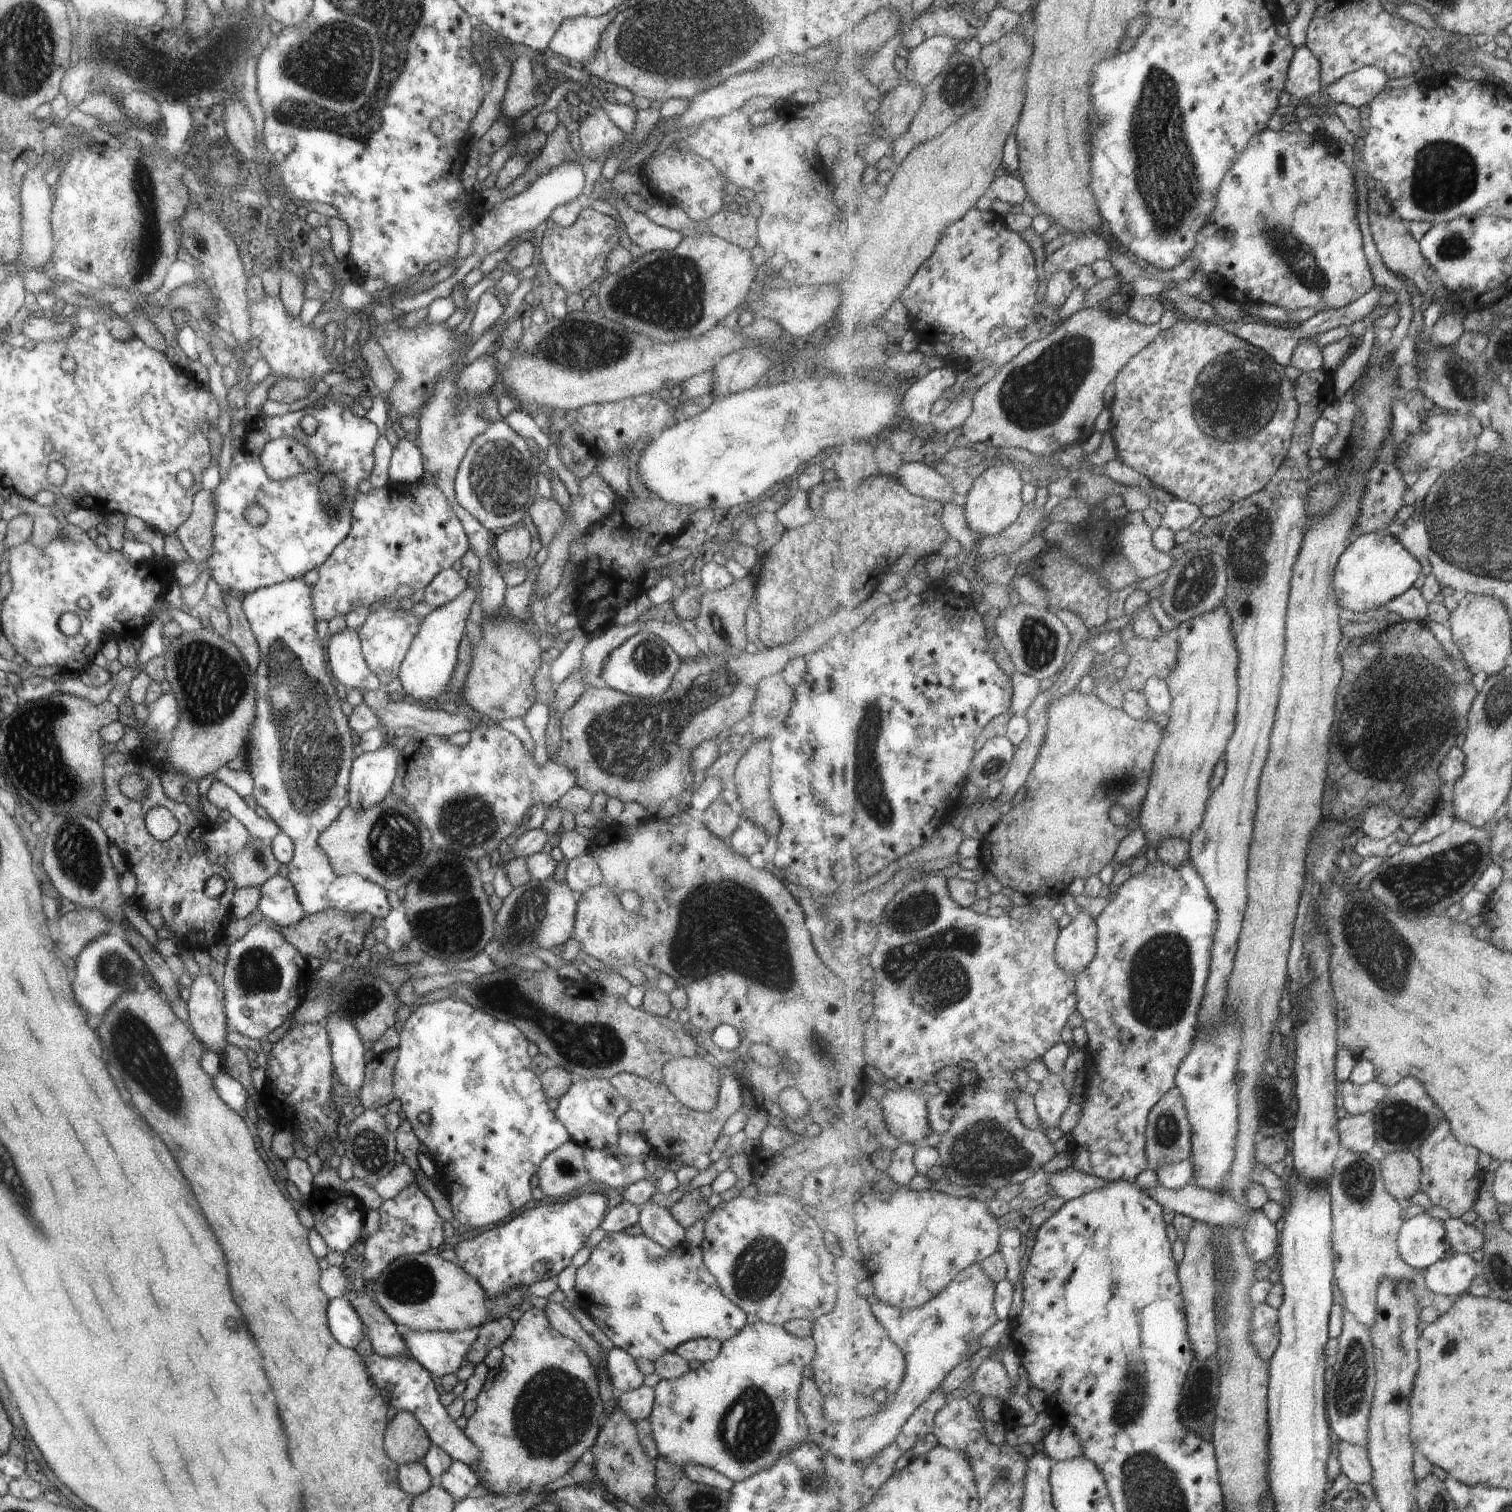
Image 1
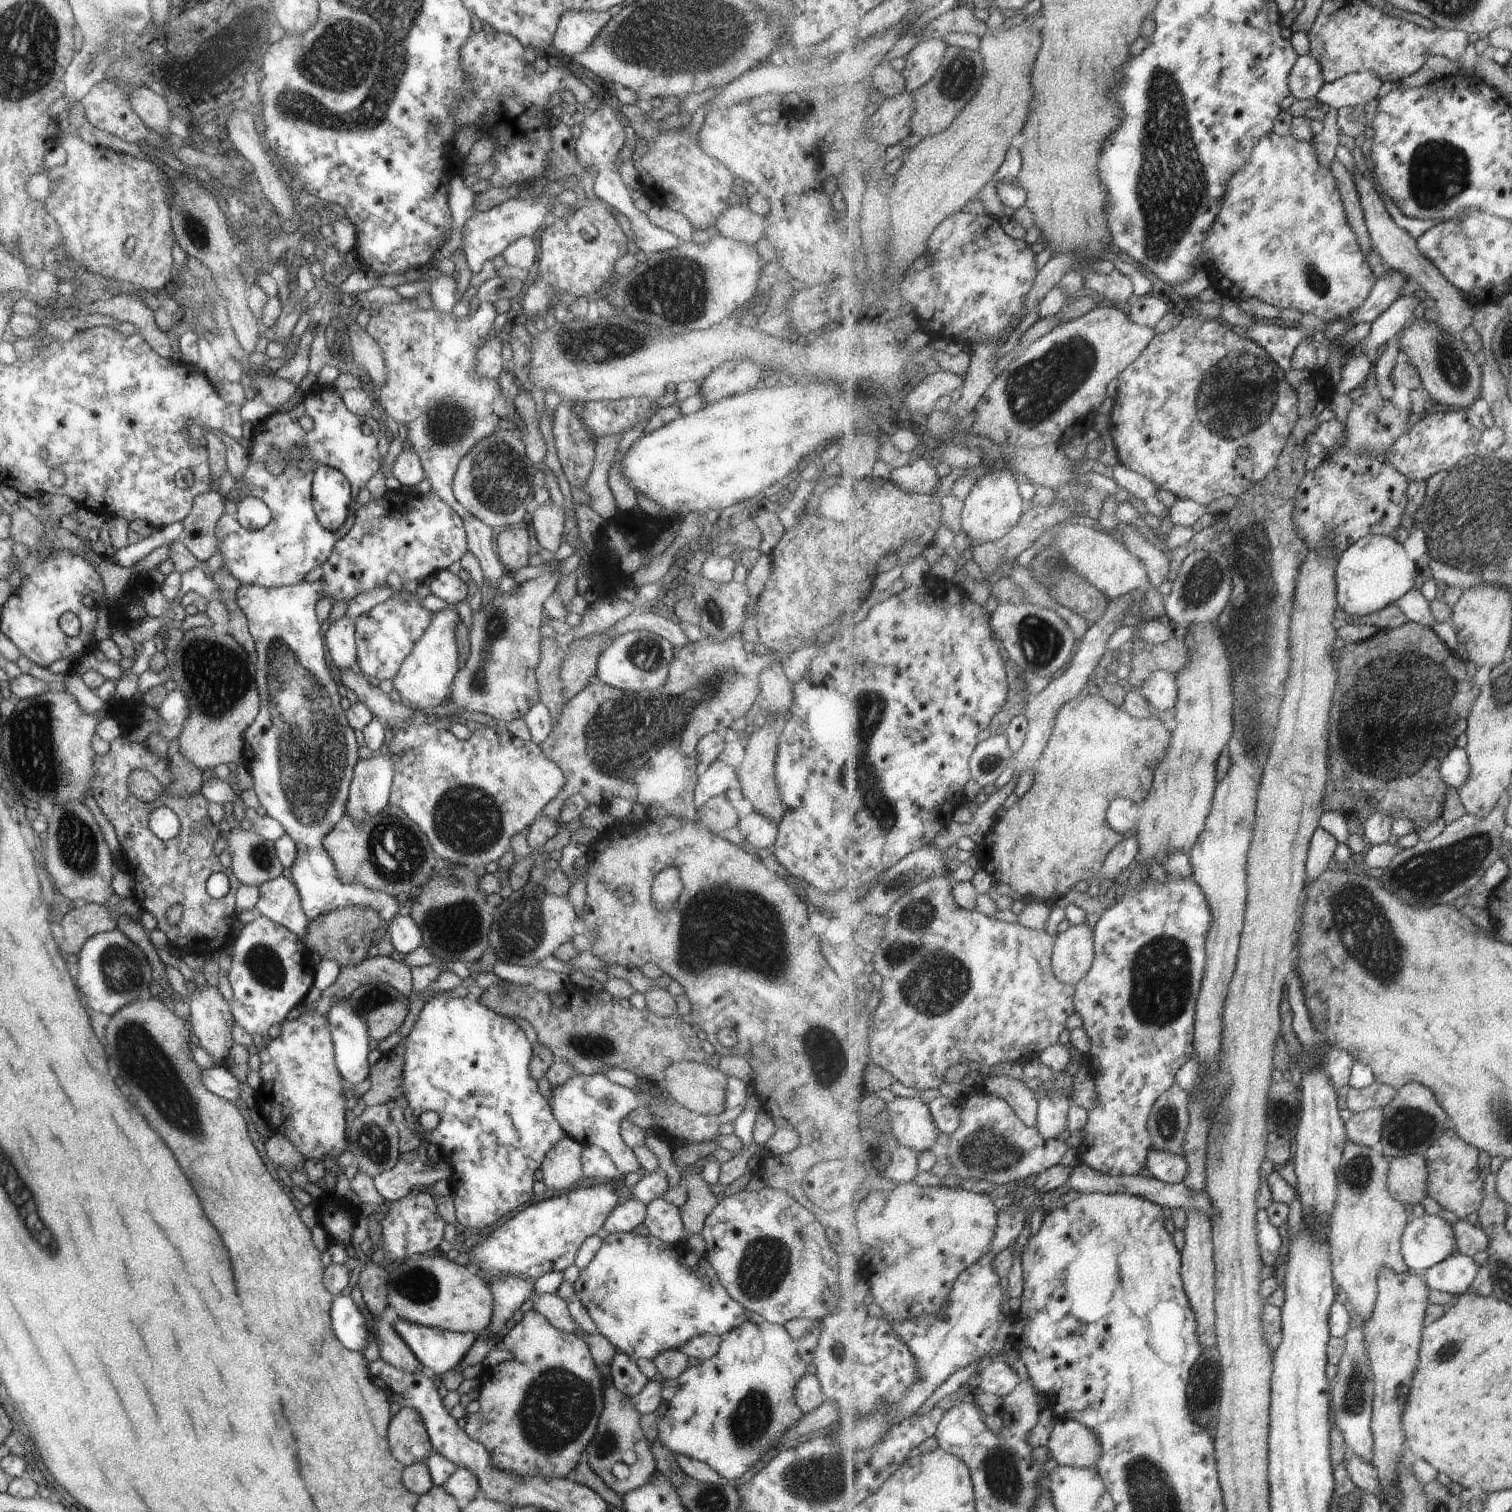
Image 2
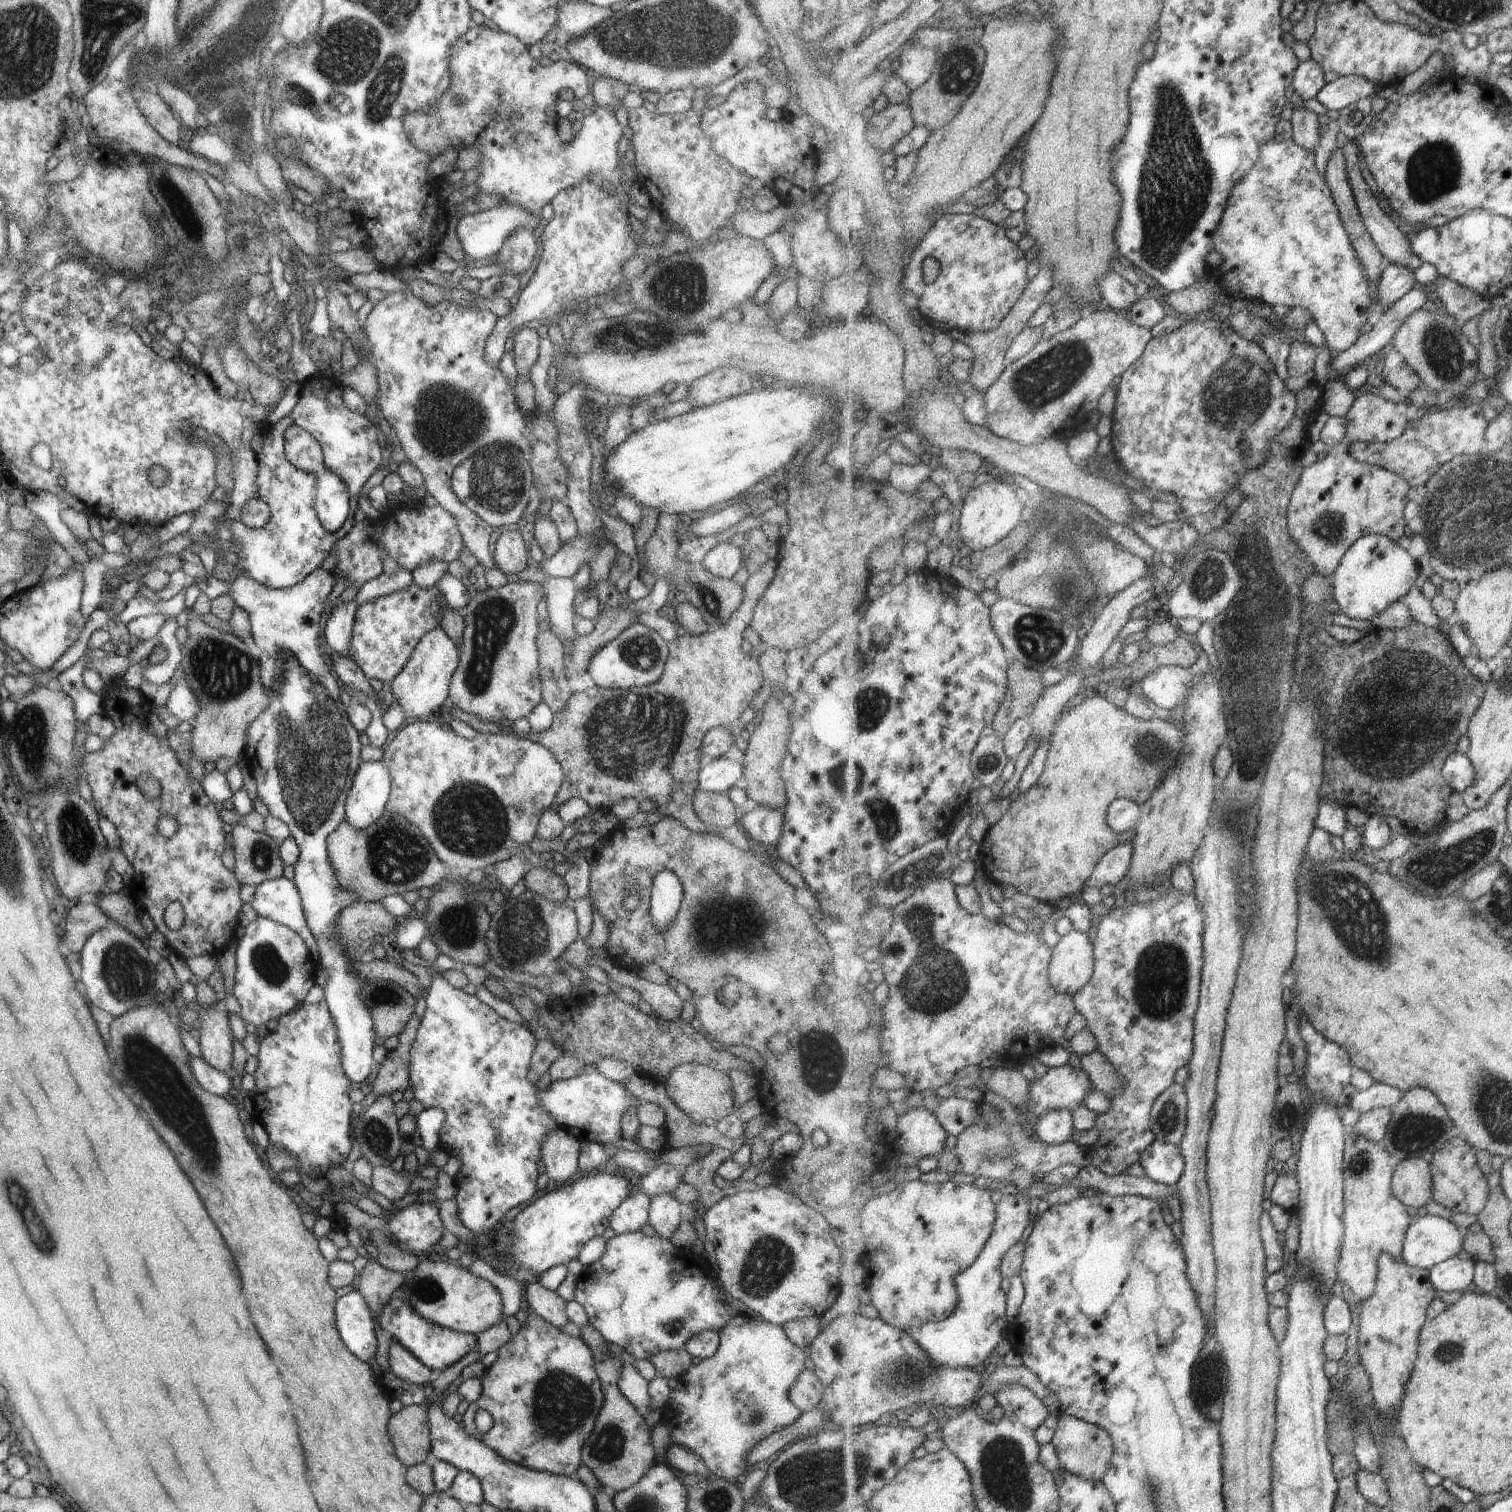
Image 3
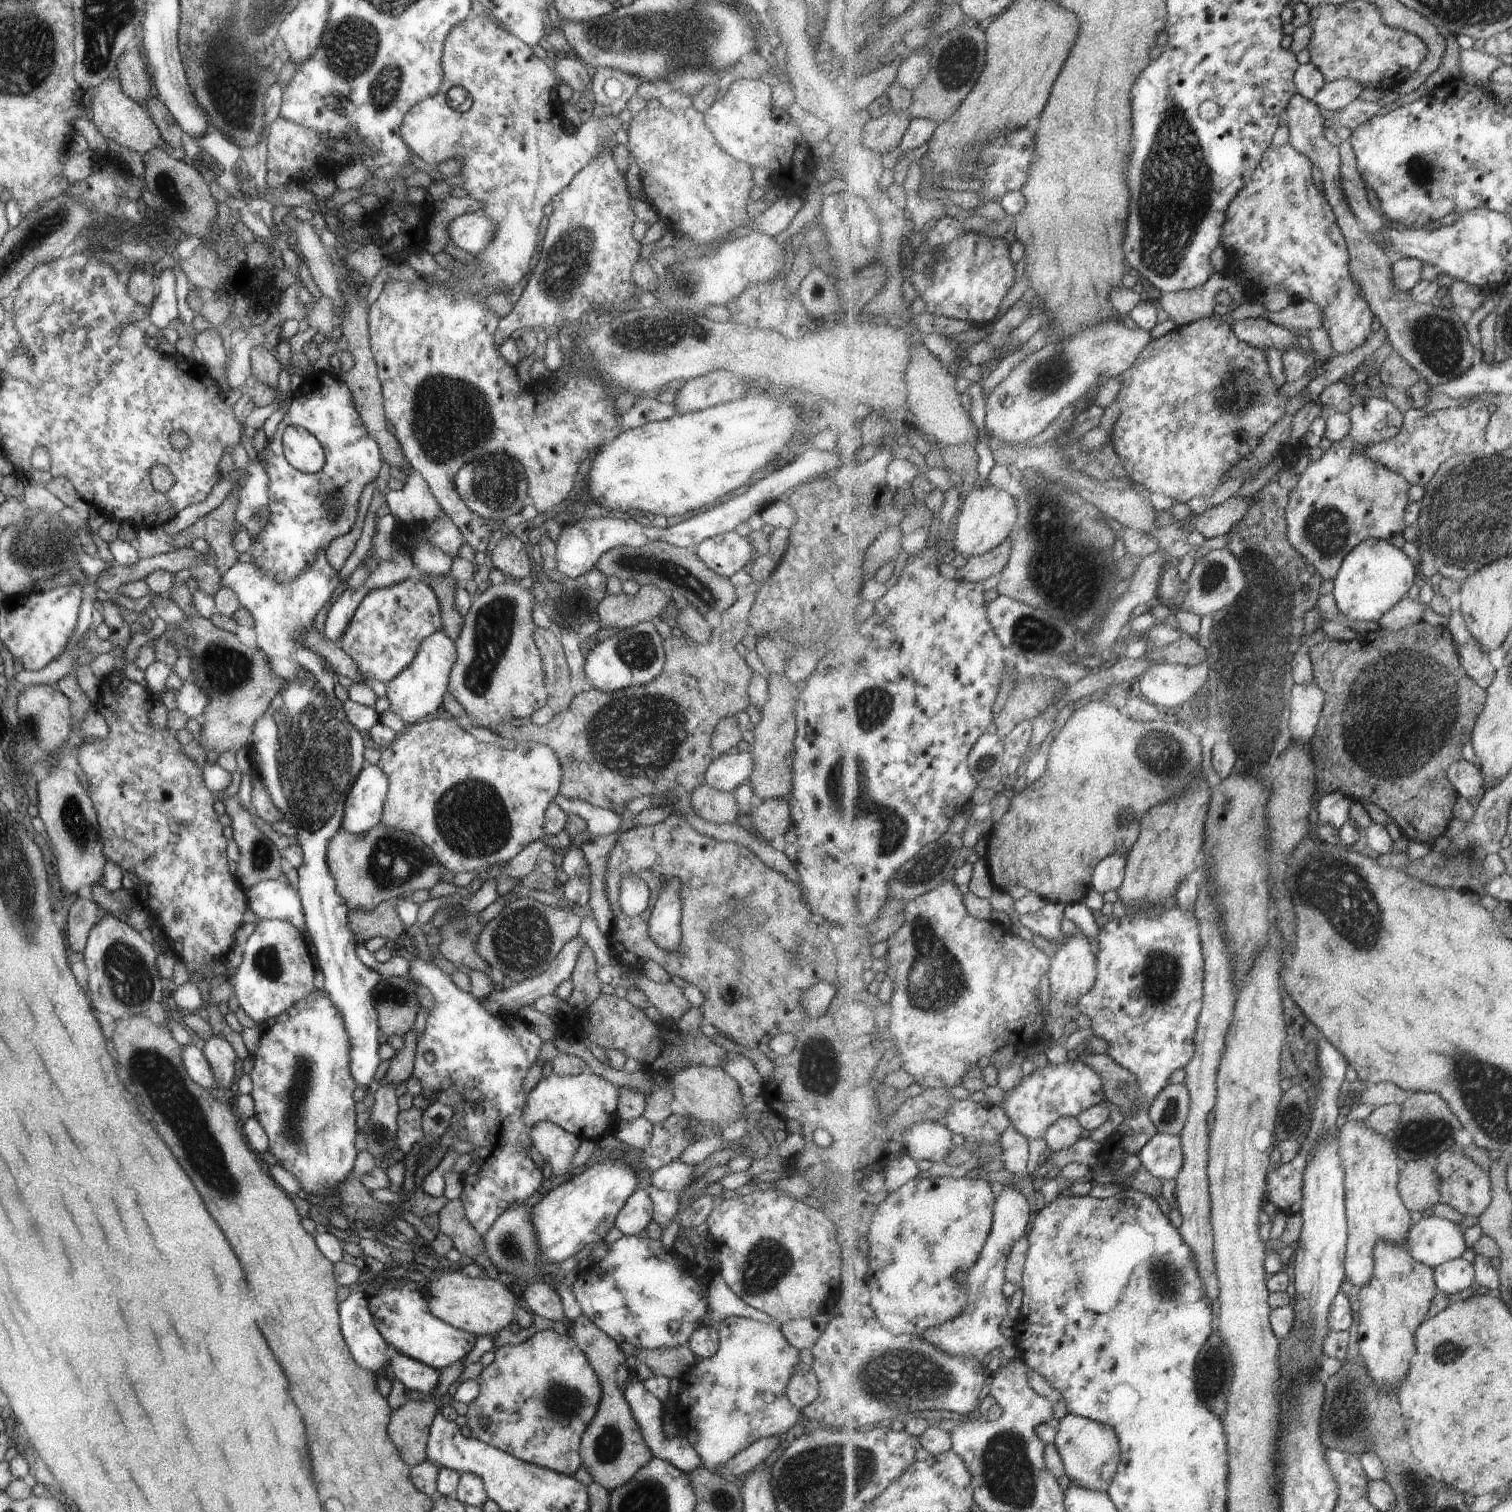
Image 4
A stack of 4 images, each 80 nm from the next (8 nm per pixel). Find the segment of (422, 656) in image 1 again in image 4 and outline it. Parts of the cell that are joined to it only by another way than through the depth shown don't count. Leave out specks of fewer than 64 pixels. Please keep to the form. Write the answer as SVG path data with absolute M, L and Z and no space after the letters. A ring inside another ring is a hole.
M442 630L426 636L419 644L413 660L397 676L385 683L388 710L397 714L405 726L423 720L422 718L425 718L427 714L435 713L435 710L443 704L448 674L455 659L454 640Z

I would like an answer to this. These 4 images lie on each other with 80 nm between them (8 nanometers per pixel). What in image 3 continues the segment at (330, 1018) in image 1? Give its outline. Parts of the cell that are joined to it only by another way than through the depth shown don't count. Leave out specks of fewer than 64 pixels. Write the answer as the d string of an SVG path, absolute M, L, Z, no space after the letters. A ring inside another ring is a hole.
M317 567L313 569L307 576L303 577L303 580L292 584L290 587L283 587L280 589L272 589L271 587L266 587L264 584L259 584L256 580L245 576L243 573L239 573L239 570L235 568L237 574L233 577L233 580L226 580L226 582L220 582L213 576L209 576L202 581L188 580L188 583L197 584L200 592L204 592L208 598L211 600L219 591L224 590L227 596L230 596L233 599L235 606L242 608L247 614L250 622L250 634L253 638L255 646L259 649L259 660L271 660L271 668L275 668L275 678L273 678L272 684L267 684L265 678L261 676L263 686L269 691L268 694L268 705L267 708L264 708L256 717L246 730L246 742L248 745L248 750L245 755L245 765L244 769L247 773L247 778L256 783L256 796L264 802L264 805L268 808L270 815L276 819L282 820L290 830L290 836L294 840L294 843L298 846L299 856L293 864L294 868L294 877L292 881L297 887L300 901L302 904L302 911L307 923L307 928L311 931L311 934L314 936L315 944L318 948L319 958L317 965L321 966L328 973L326 983L322 986L322 991L324 992L324 1001L328 1006L330 1015L334 1020L336 1026L336 1035L338 1041L340 1042L340 1057L341 1057L341 1066L344 1070L344 1073L347 1075L347 1078L350 1080L353 1086L363 1086L363 1082L372 1068L374 1068L375 1062L371 1057L371 1051L373 1050L373 1040L375 1040L376 1034L372 1027L371 1015L369 1014L366 1004L363 1003L363 999L359 997L360 990L363 988L365 982L357 973L352 971L353 962L346 957L346 952L344 948L336 940L336 920L340 910L347 907L348 904L351 904L353 901L358 900L358 896L351 891L342 889L339 886L335 871L331 866L331 863L328 859L328 854L326 851L326 838L328 834L331 834L339 823L344 820L344 803L347 797L347 791L351 786L351 781L353 780L353 775L359 766L359 763L362 761L359 758L359 748L361 744L359 743L359 734L353 728L353 725L349 722L348 716L346 715L346 709L343 708L343 704L339 701L338 690L339 686L335 683L335 678L331 676L329 672L329 666L325 665L325 656L321 653L319 646L317 644L317 632L319 630L319 618L321 618L321 612L323 610L323 602L327 598L327 594L331 592L331 588L335 583L335 577L329 571Z

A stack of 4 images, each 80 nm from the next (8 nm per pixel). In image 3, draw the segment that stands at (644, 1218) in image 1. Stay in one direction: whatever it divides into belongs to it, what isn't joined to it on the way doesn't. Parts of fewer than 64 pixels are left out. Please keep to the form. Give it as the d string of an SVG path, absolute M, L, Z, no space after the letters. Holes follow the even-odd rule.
M663 1193L660 1195L653 1195L650 1198L650 1203L648 1206L648 1223L654 1228L655 1234L661 1236L664 1239L669 1239L677 1228L678 1222L681 1217L681 1207L682 1205L673 1199L670 1193Z

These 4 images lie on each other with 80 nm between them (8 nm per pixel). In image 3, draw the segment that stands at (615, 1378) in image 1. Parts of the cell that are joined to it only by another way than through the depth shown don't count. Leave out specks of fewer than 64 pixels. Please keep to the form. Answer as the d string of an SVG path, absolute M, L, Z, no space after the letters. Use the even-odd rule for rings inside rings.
M622 1363L620 1367L617 1386L623 1393L623 1396L639 1411L639 1414L645 1418L647 1414L654 1411L650 1407L650 1396L647 1392L648 1380L643 1379L632 1364Z

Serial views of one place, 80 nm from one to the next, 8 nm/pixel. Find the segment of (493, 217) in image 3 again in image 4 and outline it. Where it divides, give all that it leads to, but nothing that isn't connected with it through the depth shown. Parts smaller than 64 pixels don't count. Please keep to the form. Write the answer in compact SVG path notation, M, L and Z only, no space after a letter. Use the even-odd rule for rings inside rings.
M479 210L453 217L445 225L449 240L469 254L479 252L493 236L496 225Z

